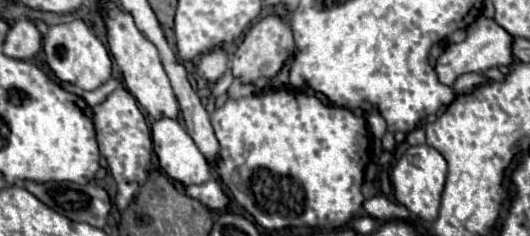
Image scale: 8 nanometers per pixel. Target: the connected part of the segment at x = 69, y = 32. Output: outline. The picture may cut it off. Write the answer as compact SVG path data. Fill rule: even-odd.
M81 18L49 26L47 34L43 36L43 50L49 68L61 82L71 82L83 90L95 90L111 78L111 58L107 54L107 48L95 36L91 26Z

